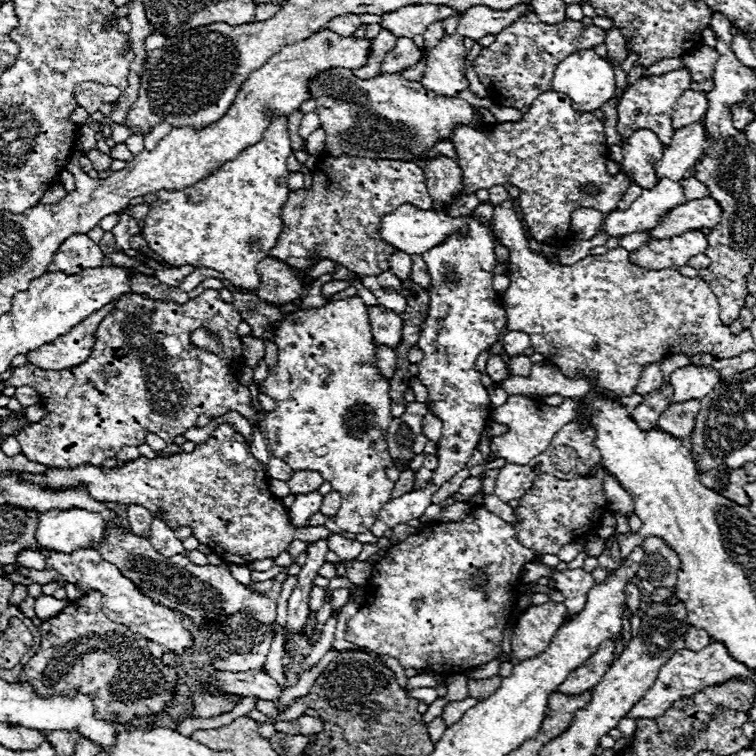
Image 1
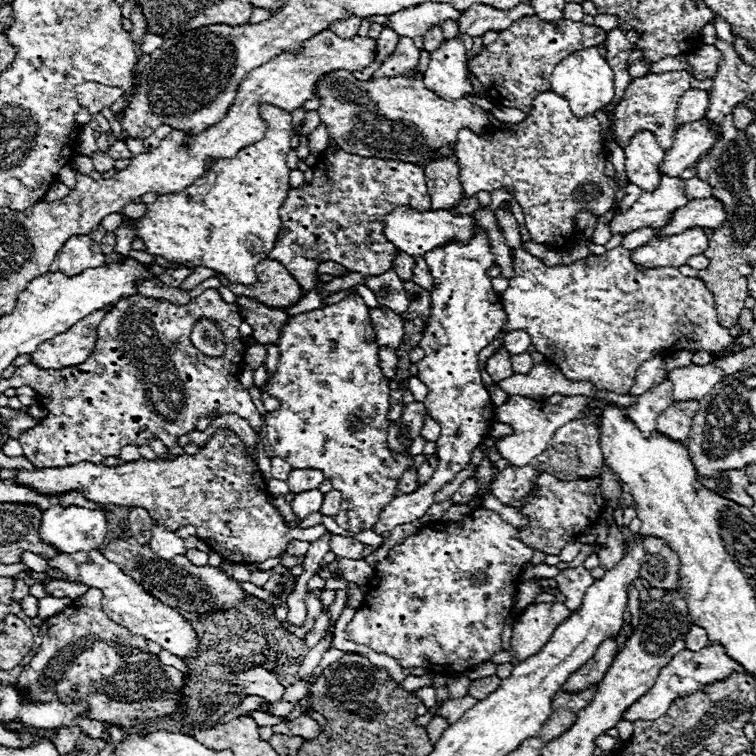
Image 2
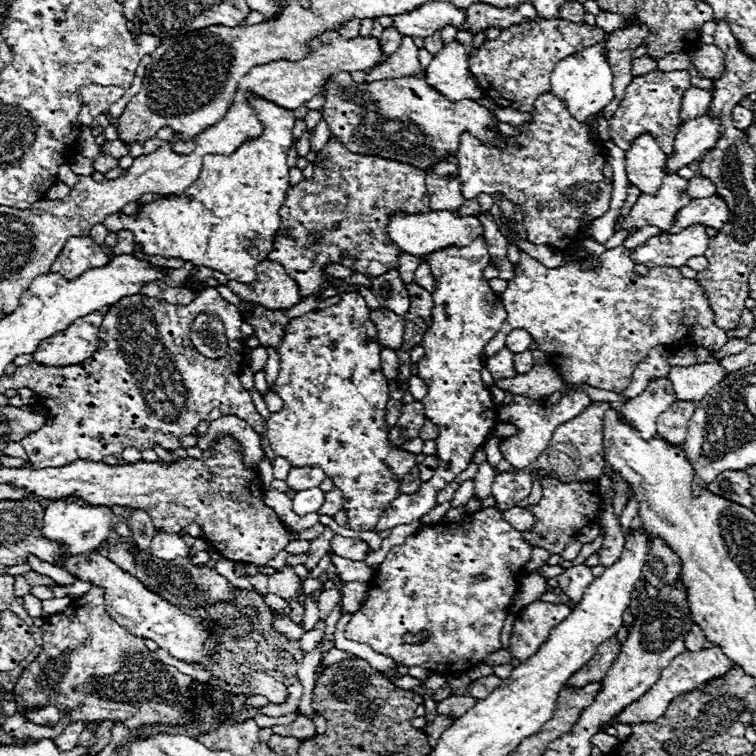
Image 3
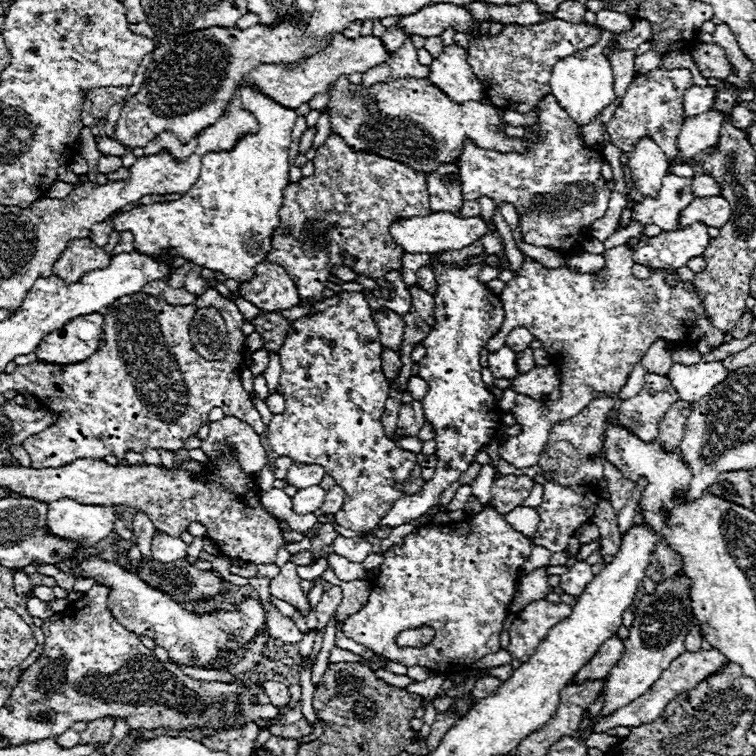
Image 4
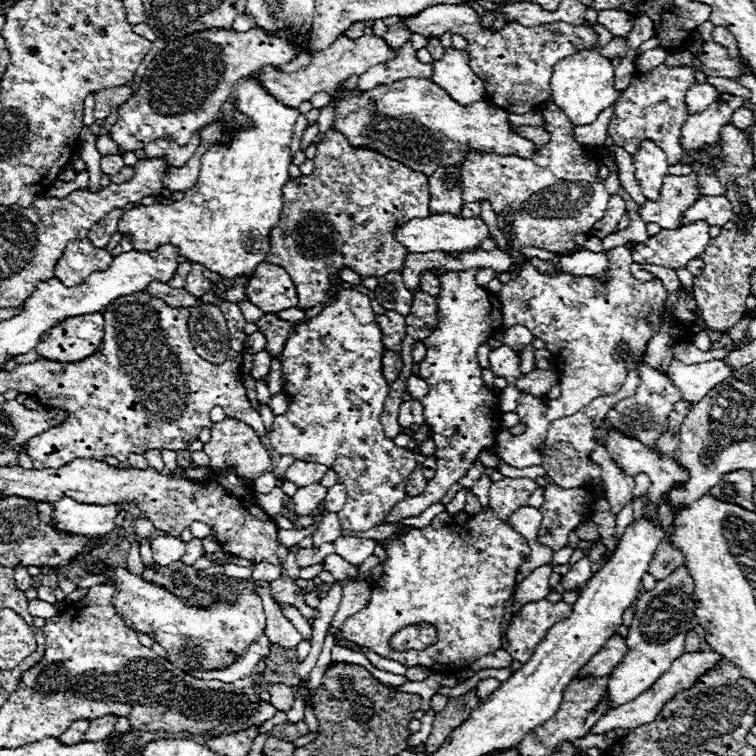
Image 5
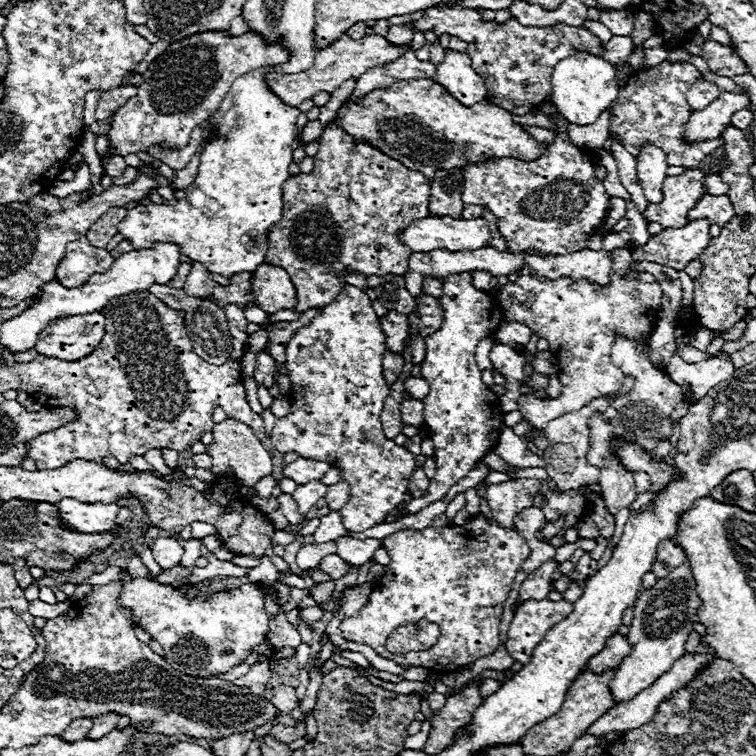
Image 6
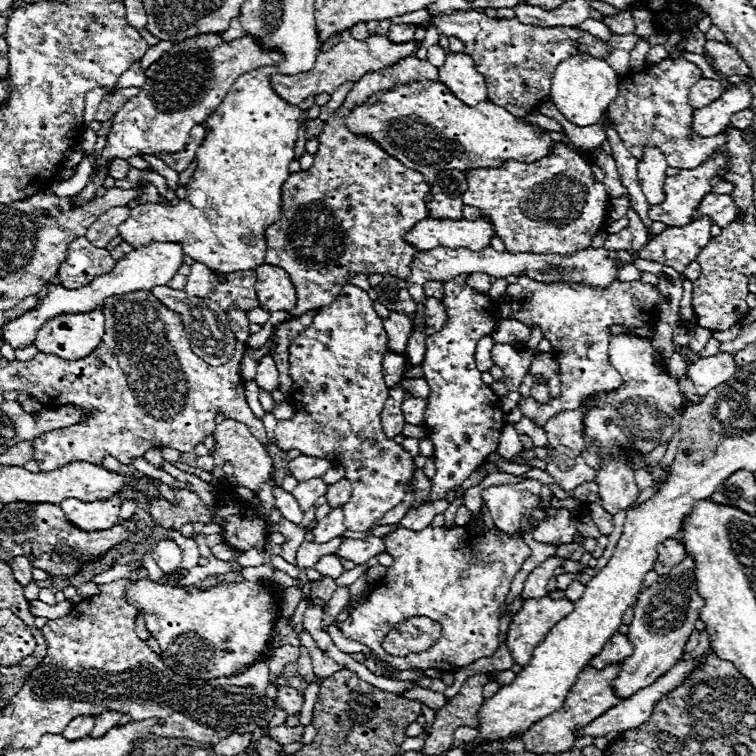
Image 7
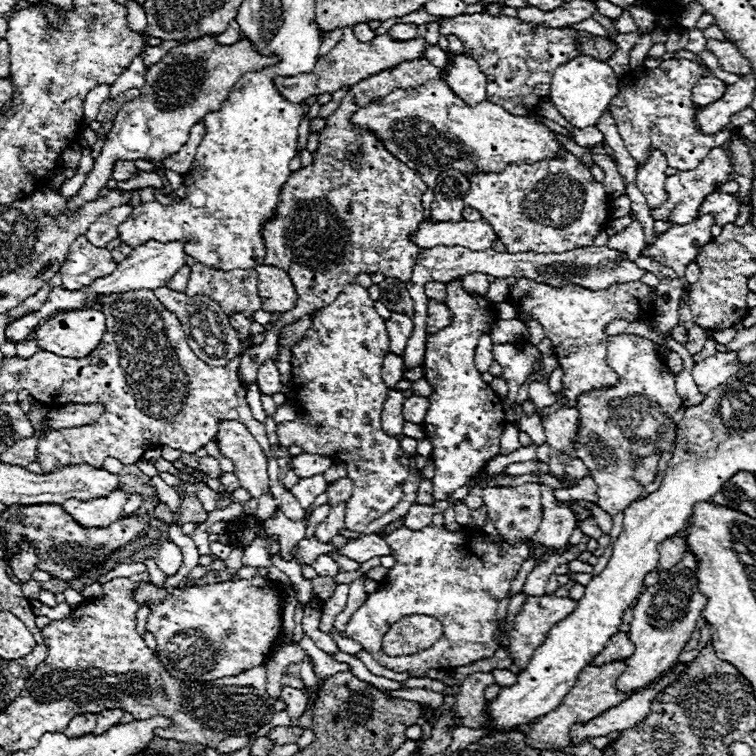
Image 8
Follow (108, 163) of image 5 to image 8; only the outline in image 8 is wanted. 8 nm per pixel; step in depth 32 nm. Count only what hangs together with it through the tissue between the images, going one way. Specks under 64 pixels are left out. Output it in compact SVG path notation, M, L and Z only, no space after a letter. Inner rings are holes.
M118 160L118 162L114 164L114 168L112 168L112 178L114 178L114 180L128 180L132 172L136 172L136 166L134 166L132 162L128 162L128 160Z

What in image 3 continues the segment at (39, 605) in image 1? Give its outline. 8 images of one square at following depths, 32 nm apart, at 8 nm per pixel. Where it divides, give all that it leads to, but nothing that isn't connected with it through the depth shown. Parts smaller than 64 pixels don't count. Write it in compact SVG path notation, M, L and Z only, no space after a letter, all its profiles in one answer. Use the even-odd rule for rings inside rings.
M50 598L50 600L42 600L42 616L52 616L60 610L64 610L70 604L70 598Z

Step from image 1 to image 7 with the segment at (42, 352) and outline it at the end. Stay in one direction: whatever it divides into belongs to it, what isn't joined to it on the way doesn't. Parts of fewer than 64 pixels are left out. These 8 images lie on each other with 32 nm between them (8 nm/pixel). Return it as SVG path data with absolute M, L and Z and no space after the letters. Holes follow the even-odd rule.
M68 314L50 320L36 336L36 348L64 360L80 360L96 350L104 336L104 314Z

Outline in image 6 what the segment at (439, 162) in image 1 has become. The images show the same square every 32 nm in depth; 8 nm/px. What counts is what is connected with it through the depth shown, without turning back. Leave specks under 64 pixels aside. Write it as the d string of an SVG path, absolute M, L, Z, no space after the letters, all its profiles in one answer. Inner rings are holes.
M460 168L438 170L430 180L430 214L432 216L462 216L464 176Z

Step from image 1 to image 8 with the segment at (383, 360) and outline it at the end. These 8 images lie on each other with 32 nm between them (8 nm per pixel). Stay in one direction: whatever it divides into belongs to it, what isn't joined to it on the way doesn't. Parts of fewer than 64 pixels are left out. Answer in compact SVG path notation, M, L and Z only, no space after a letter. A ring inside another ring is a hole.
M388 352L384 356L382 368L384 368L384 384L388 384L388 388L394 388L404 378L404 358L402 356Z

